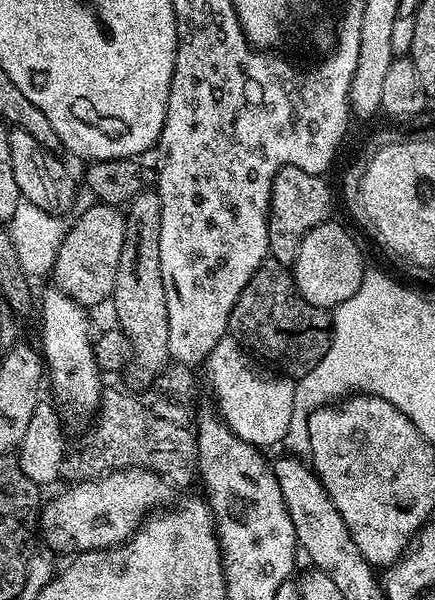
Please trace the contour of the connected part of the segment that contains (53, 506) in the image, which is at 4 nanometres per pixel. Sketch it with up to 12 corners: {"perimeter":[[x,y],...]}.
{"perimeter":[[124,468],[68,486],[39,512],[53,554],[124,544],[171,491]]}

